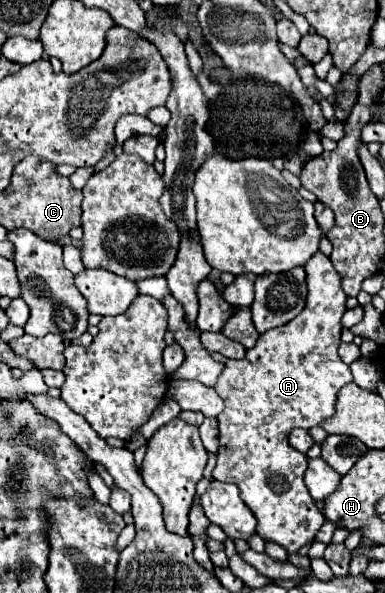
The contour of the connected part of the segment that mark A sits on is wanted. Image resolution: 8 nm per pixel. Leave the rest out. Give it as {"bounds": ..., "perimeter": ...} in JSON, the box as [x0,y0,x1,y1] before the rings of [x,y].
{"bounds":[212,251,352,553],"perimeter":[[[320,251],[306,265],[306,283],[308,297],[304,311],[298,317],[294,317],[288,325],[270,329],[264,335],[260,335],[256,347],[248,349],[244,359],[226,359],[226,369],[222,371],[216,383],[216,393],[226,401],[226,409],[218,415],[220,451],[212,477],[216,481],[238,485],[242,501],[258,519],[256,533],[262,539],[270,539],[282,545],[288,553],[298,553],[300,547],[314,539],[314,535],[326,521],[304,485],[308,457],[290,447],[288,435],[296,427],[310,429],[320,425],[324,419],[332,417],[336,409],[338,391],[344,385],[352,383],[350,367],[338,357],[342,331],[340,319],[346,311],[346,293],[340,287],[340,277],[334,271],[330,259]]]}

